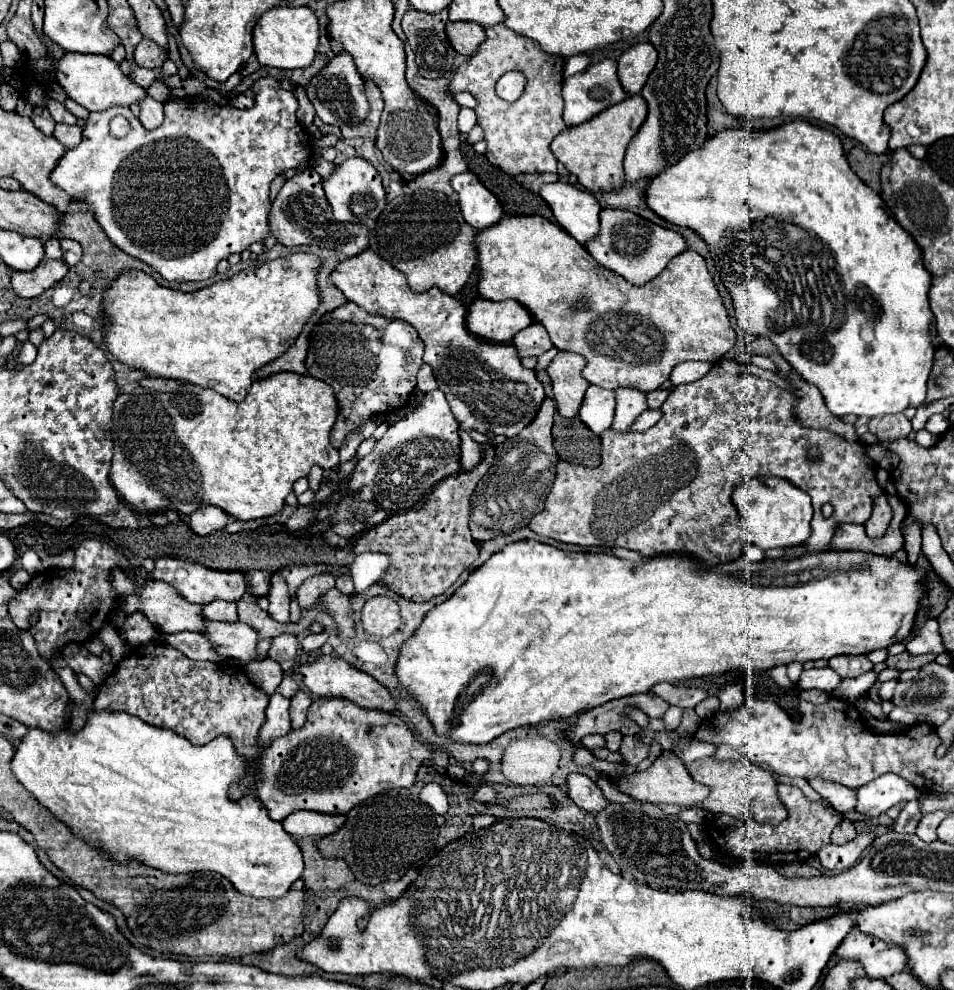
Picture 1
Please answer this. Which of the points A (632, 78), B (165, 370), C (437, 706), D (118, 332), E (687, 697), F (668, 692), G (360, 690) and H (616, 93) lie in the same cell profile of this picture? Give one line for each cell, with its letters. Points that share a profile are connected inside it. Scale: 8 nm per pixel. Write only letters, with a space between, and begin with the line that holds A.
A
B D
C
E F
G
H

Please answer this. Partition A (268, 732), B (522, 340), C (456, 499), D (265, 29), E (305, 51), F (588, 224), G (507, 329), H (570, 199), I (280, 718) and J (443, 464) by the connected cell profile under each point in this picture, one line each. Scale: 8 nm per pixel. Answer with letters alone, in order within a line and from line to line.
A I
B
C
D E
F H
G
J

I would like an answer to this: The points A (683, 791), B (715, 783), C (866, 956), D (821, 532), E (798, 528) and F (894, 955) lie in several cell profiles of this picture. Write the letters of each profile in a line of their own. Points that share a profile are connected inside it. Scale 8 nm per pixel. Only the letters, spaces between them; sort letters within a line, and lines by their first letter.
A
B
C F
D
E

